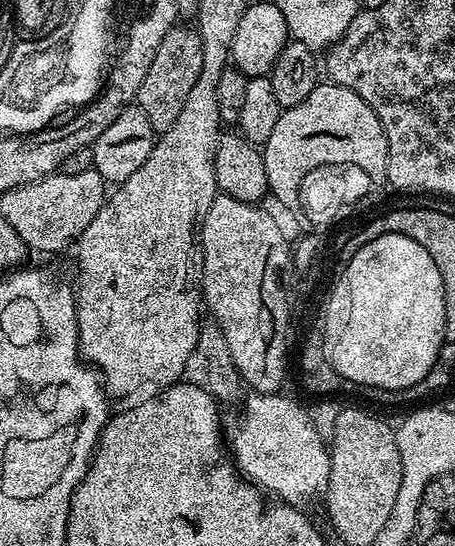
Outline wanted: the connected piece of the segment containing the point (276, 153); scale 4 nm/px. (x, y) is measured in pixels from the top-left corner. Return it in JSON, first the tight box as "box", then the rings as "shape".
{"box":[262,81,387,213],"shape":[[[330,81],[320,82],[318,87],[301,101],[301,105],[286,108],[280,114],[273,133],[269,133],[267,142],[262,144],[263,164],[267,174],[267,185],[270,194],[288,212],[295,213],[295,195],[299,195],[299,175],[307,171],[307,167],[315,167],[315,163],[323,163],[323,159],[351,159],[351,163],[360,163],[373,177],[373,184],[387,183],[387,135],[379,118],[361,101],[357,93],[344,87],[338,87]]]}

